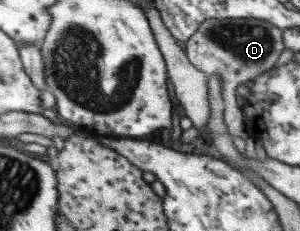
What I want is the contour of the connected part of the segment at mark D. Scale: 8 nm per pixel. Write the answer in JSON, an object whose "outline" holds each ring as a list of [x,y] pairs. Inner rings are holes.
{"outline":[[[253,18],[207,19],[197,27],[195,33],[182,44],[184,54],[194,68],[201,72],[219,75],[223,99],[223,122],[233,137],[245,140],[248,133],[242,121],[242,112],[237,105],[235,89],[240,84],[253,80],[254,76],[274,66],[283,48],[282,31],[265,20]]]}

